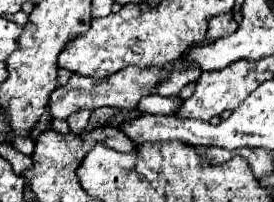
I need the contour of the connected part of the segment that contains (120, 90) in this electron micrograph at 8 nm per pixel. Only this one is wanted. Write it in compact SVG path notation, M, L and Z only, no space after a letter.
M180 60L166 64L164 68L136 68L136 66L128 66L108 78L88 78L88 76L72 76L68 80L66 86L58 86L52 94L50 94L50 116L52 118L62 118L66 120L72 112L78 110L92 110L92 108L100 108L100 106L116 106L116 108L126 108L132 110L136 108L138 100L146 94L160 94L160 96L174 96L182 90L182 86L186 86L188 82L196 82L200 76L200 70L194 66L184 66L180 64Z

